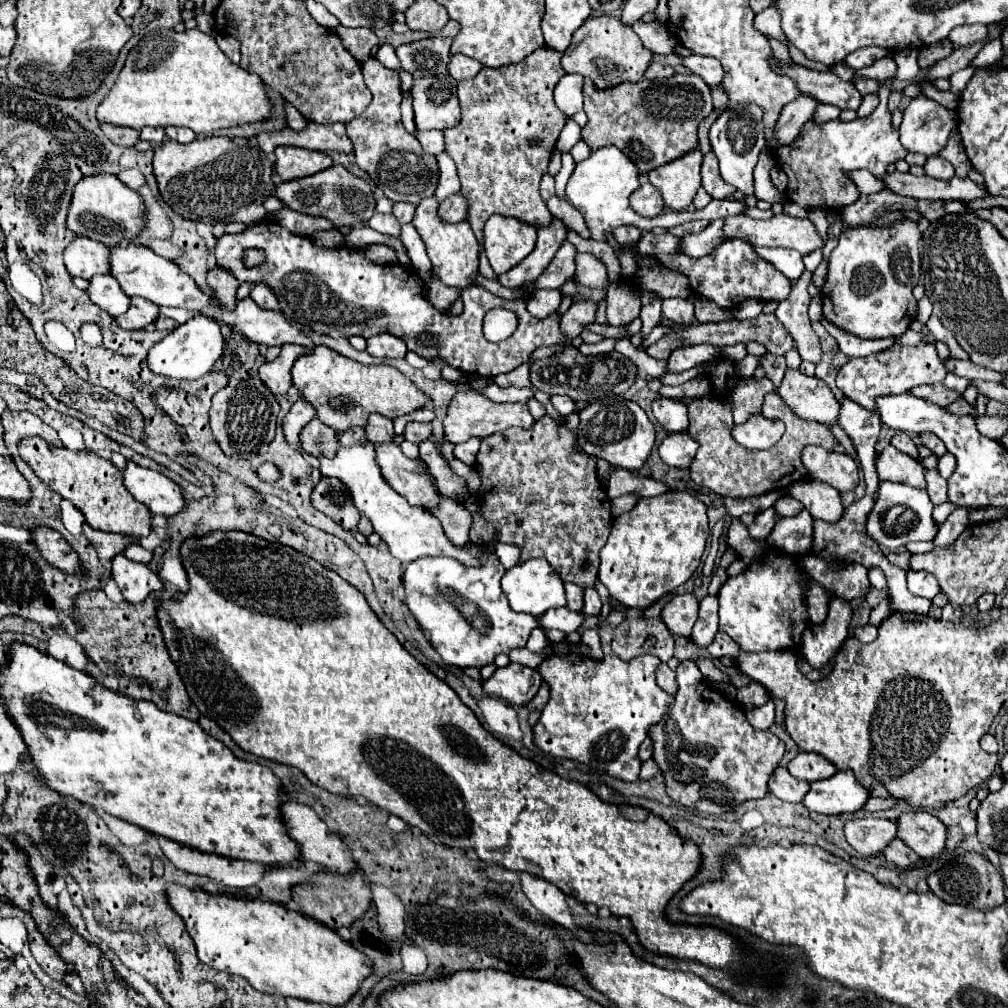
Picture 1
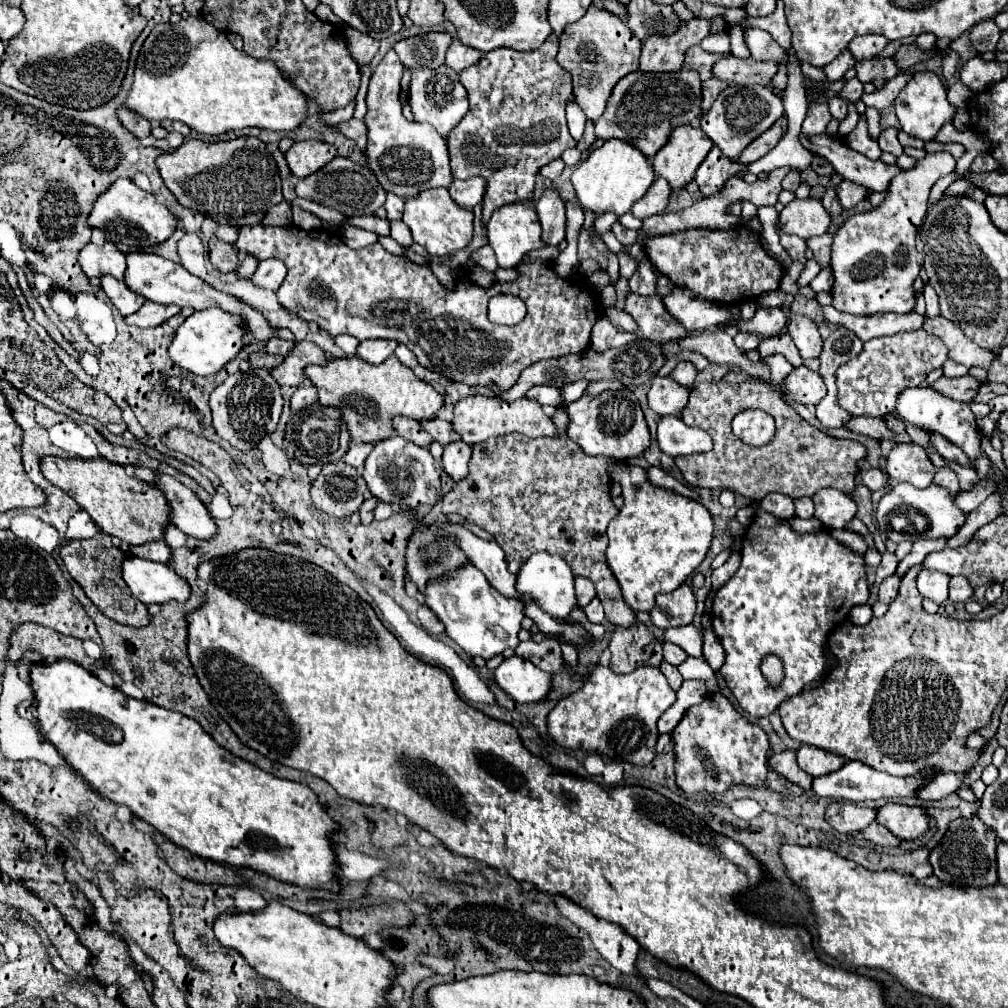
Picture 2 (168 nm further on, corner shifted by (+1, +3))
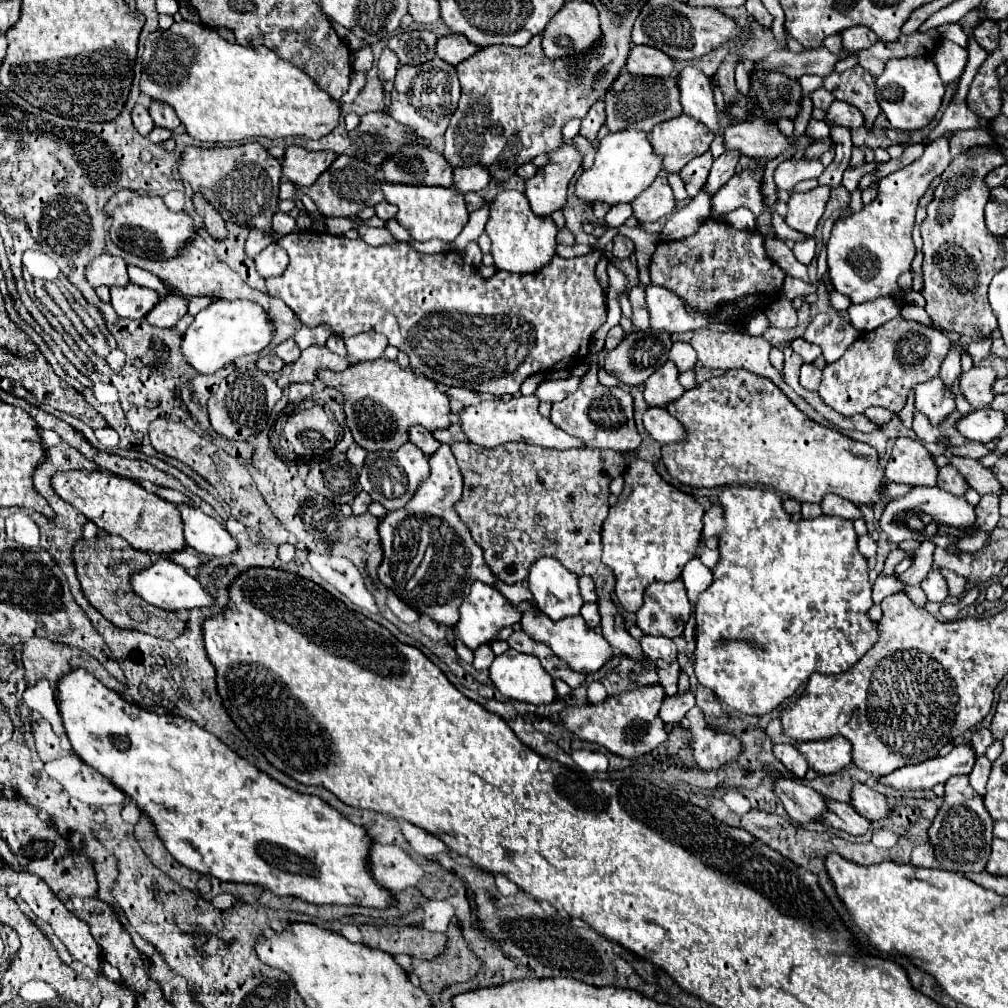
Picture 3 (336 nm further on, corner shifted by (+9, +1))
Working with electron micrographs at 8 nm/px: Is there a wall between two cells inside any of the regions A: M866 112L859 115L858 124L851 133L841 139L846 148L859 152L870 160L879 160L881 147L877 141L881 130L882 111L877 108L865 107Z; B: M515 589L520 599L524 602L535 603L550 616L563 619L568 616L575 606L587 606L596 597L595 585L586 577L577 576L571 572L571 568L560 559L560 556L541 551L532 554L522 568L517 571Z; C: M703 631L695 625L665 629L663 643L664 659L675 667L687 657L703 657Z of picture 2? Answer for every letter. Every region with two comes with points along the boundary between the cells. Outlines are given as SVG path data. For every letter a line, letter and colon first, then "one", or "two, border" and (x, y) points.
A: two, border (864, 113), (868, 132), (876, 140)
B: two, border (574, 577), (573, 588), (578, 604)
C: two, border (664, 641), (671, 641), (678, 645), (688, 656)

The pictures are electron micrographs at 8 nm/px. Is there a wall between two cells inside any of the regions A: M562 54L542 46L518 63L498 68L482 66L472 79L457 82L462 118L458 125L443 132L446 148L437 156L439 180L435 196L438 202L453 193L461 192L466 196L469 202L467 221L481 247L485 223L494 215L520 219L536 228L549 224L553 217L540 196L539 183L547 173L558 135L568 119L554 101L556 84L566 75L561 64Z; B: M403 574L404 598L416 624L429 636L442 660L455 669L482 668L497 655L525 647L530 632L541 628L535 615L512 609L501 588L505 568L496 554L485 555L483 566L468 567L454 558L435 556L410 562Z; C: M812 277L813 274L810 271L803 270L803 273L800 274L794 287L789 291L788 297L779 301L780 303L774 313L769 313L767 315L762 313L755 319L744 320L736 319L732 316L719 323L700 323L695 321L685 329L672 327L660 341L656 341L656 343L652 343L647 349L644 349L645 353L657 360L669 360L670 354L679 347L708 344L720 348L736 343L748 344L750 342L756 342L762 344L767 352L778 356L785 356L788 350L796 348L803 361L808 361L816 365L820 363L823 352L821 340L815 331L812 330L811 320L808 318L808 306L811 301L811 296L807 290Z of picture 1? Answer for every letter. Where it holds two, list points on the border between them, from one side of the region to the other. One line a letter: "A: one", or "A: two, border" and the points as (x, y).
A: two, border (446, 152), (455, 165), (461, 191)
B: one
C: two, border (775, 312), (775, 317), (790, 335), (793, 347)

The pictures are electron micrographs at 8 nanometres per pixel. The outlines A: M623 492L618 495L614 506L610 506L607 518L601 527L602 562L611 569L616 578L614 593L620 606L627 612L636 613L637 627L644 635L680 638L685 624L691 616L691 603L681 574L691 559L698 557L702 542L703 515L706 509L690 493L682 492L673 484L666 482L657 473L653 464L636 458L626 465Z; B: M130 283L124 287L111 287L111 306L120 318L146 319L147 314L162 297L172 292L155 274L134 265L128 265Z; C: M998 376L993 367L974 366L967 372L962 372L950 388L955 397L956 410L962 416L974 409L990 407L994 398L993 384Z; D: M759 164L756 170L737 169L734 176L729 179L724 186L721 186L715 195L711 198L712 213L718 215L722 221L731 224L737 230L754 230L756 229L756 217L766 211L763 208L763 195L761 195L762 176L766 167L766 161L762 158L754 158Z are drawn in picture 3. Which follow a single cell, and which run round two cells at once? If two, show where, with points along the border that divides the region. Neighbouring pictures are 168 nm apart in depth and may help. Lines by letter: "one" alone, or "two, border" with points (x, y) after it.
A: two, border (680, 577), (671, 581), (653, 581), (644, 590), (642, 603), (636, 612)
B: two, border (130, 283), (151, 287), (161, 297)
C: two, border (962, 374), (959, 389), (964, 398), (974, 408)
D: two, border (756, 216), (747, 207), (741, 206), (736, 207), (721, 218)

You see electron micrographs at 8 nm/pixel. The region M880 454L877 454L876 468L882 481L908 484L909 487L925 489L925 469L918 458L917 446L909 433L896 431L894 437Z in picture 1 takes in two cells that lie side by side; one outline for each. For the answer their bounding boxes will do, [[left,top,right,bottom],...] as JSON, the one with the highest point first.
[[890,431,918,458],[876,444,925,489]]

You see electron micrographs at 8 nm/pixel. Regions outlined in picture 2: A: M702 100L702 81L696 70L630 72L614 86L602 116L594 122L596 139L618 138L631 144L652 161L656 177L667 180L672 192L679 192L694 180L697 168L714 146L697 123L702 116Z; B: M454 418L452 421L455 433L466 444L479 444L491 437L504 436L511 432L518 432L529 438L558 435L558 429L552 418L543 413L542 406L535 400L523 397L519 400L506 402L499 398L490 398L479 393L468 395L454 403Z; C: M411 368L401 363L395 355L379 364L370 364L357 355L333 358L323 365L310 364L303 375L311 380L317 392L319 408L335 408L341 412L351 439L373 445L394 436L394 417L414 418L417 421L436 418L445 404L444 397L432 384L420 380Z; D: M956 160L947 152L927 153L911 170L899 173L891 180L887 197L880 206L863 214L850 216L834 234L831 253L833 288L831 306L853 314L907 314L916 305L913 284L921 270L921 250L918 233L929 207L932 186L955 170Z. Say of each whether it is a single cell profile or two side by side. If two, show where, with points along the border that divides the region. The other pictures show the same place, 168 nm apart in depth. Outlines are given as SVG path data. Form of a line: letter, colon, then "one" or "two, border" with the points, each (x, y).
A: two, border (697, 123), (678, 125), (670, 133), (666, 143), (652, 160)
B: one
C: one
D: one

